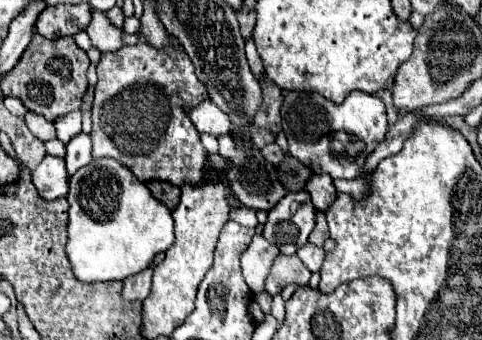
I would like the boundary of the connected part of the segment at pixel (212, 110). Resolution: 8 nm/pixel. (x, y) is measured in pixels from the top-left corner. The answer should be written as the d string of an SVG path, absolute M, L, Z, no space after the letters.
M202 102L196 108L192 108L190 118L192 118L196 130L202 134L222 136L222 134L230 134L230 130L232 130L232 122L230 122L228 114L222 112L212 102Z

